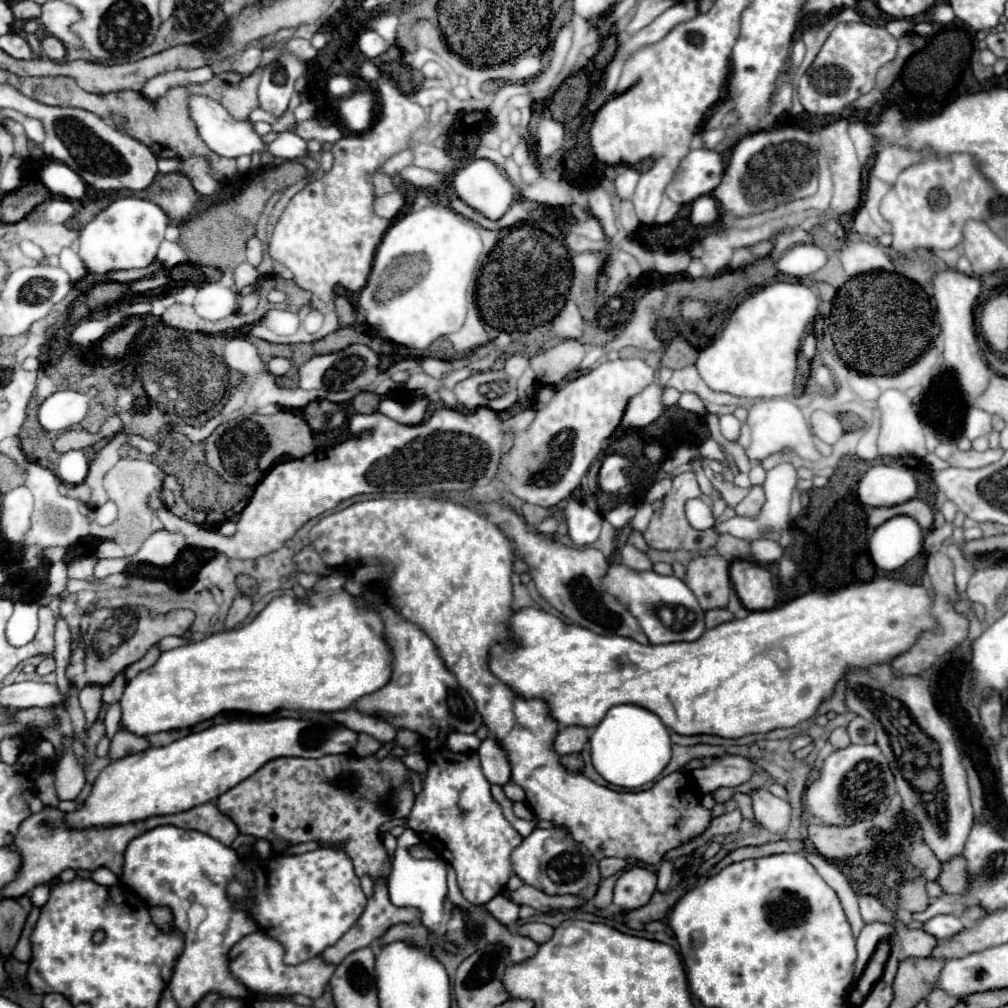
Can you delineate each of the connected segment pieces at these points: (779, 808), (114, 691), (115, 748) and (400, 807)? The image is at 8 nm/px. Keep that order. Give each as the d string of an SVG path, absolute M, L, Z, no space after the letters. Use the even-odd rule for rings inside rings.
M759 789L751 795L753 811L759 825L763 825L769 833L783 835L791 823L791 805L765 789Z
M122 672L109 685L103 687L103 701L106 704L118 702L123 695L125 684L126 678L124 672Z
M117 731L113 741L111 741L109 757L111 759L123 759L123 757L129 757L133 753L141 753L147 747L151 747L147 737L137 737L137 735L131 735L127 731Z
M347 753L347 755L325 755L319 759L301 759L301 757L279 757L269 761L267 765L263 765L257 773L253 773L251 777L247 777L245 781L241 781L239 785L235 785L233 789L225 791L219 799L217 799L217 807L223 815L227 815L239 829L241 835L251 835L255 839L265 839L269 843L283 843L283 845L297 845L297 843L309 843L309 841L317 841L323 847L333 847L333 849L341 849L349 855L349 859L353 861L353 869L357 877L365 877L369 875L373 881L377 879L387 879L391 873L391 863L393 863L393 855L387 853L383 841L381 841L381 825L393 819L407 819L411 809L415 803L415 793L411 789L411 779L409 779L409 769L405 767L405 763L401 761L401 757L391 757L385 755L383 759L375 759L375 755L355 755L355 753Z

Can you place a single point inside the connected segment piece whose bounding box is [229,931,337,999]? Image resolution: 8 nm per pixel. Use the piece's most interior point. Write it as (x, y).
(257, 961)

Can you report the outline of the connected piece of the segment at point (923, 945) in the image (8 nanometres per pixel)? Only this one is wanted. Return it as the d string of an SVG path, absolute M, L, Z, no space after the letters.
M897 921L897 935L901 939L901 949L907 957L929 957L933 947L937 945L935 937L929 937L921 929L907 929L901 921Z

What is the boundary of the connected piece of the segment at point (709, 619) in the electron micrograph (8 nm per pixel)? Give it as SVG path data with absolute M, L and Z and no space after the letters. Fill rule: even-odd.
M713 609L713 611L705 613L705 625L707 627L717 627L717 625L731 621L731 619L733 619L733 615L727 609Z

